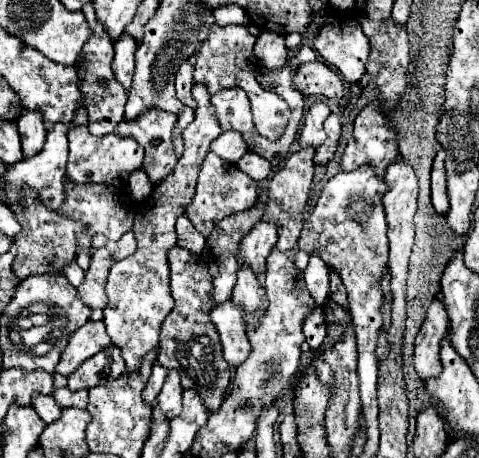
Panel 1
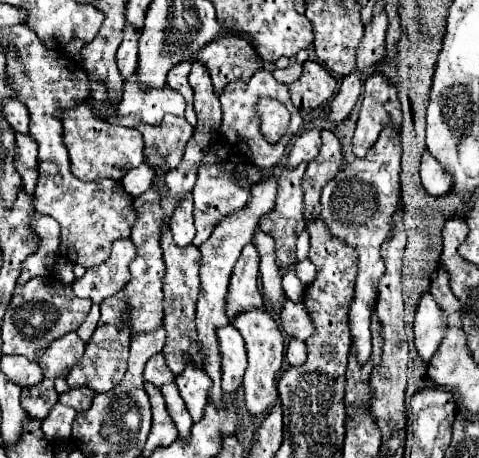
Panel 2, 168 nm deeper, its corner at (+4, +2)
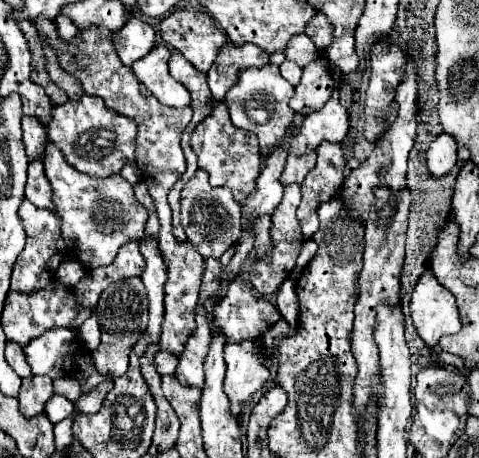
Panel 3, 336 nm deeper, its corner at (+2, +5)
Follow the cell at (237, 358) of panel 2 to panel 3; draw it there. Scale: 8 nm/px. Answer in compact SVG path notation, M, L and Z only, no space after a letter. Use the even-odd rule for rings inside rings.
M252 341L226 343L224 357L228 367L224 379L224 391L232 405L230 411L238 417L244 403L268 381L270 373L266 367L262 367L256 353L256 345Z

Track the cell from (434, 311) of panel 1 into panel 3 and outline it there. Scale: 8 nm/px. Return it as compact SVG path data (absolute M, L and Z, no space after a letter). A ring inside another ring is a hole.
M426 271L426 275L418 279L410 311L414 327L428 347L434 347L442 335L460 331L454 295L436 283L432 271Z

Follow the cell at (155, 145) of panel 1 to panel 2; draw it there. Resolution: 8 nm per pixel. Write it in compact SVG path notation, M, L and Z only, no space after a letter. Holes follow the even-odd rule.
M136 74L124 82L124 94L118 106L118 114L138 114L144 124L160 124L166 114L184 116L184 96L172 92L168 86L160 90L140 90L136 86Z

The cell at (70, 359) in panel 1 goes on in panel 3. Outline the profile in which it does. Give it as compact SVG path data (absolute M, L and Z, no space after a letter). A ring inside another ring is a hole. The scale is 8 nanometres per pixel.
M60 327L46 331L38 339L32 339L24 347L24 353L32 375L48 375L58 379L70 375L78 347L76 333Z

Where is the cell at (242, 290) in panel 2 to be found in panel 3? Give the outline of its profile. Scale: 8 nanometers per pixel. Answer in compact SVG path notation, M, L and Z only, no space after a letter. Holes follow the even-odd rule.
M238 275L236 279L230 281L228 291L222 297L222 301L218 303L218 307L214 307L214 319L218 319L218 327L222 327L222 331L226 331L228 341L240 343L242 339L256 339L260 333L264 333L268 327L272 327L280 319L280 313L264 297L258 299L254 295L254 287L246 285L246 279L242 275Z

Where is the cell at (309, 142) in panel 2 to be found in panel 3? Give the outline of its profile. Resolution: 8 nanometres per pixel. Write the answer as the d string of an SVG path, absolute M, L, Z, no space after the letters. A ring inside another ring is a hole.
M316 149L306 153L306 155L290 153L288 161L286 161L286 167L284 167L284 173L282 173L282 185L302 183L302 179L314 167L314 163L316 163Z

